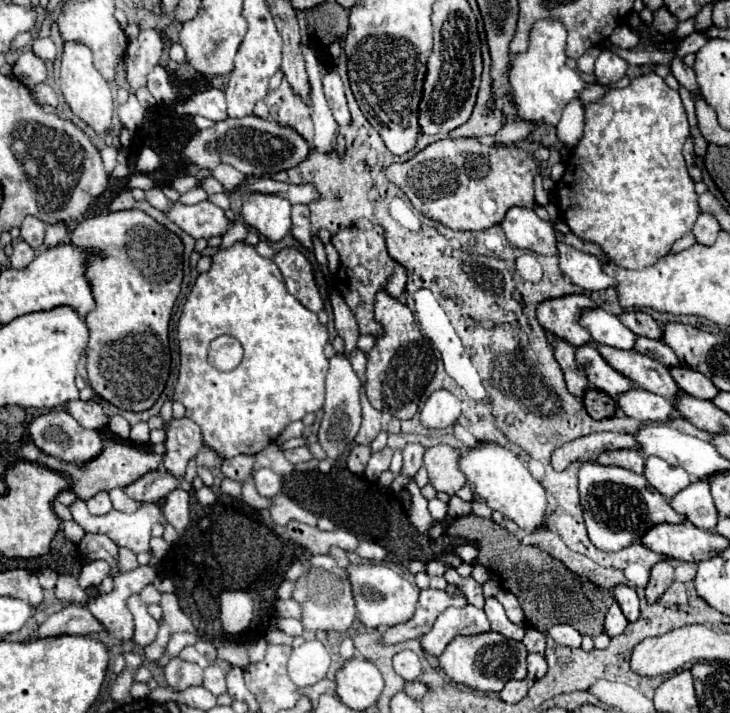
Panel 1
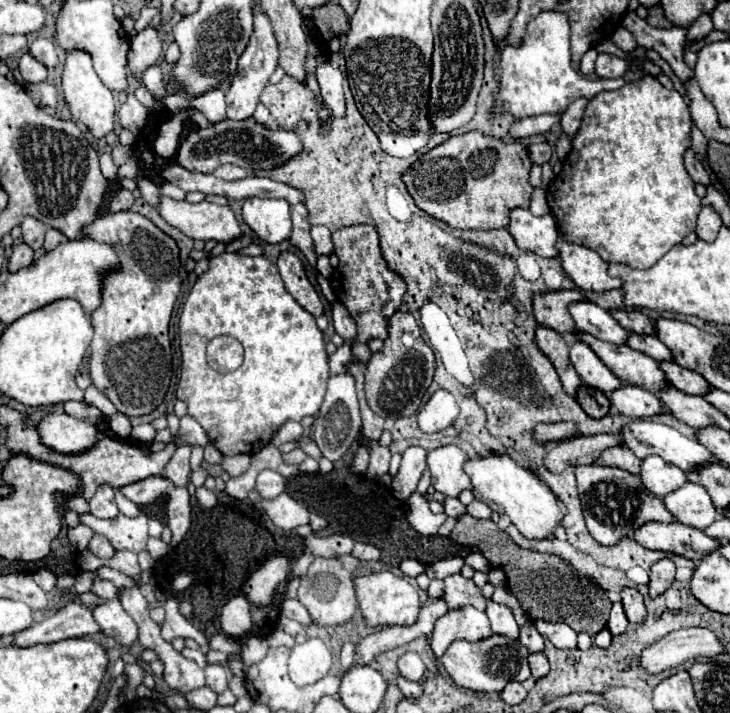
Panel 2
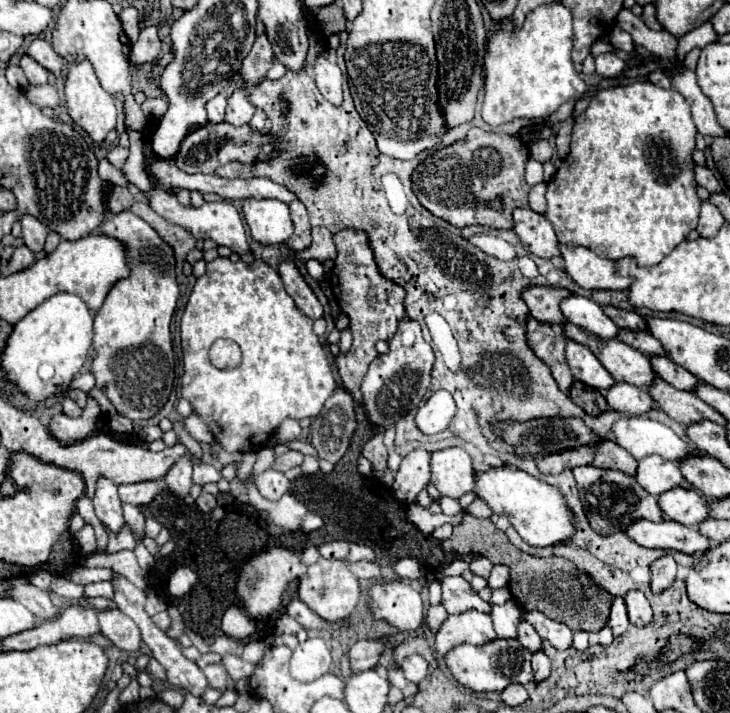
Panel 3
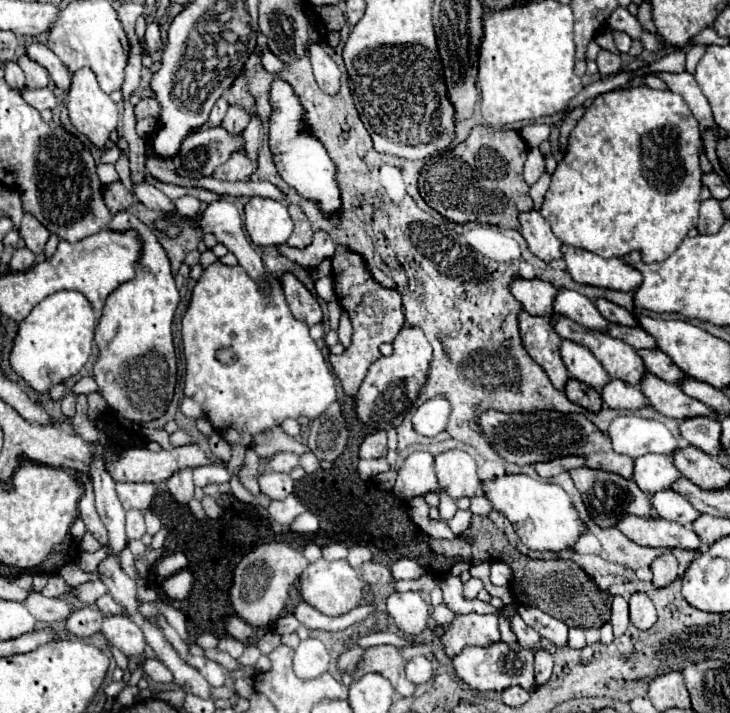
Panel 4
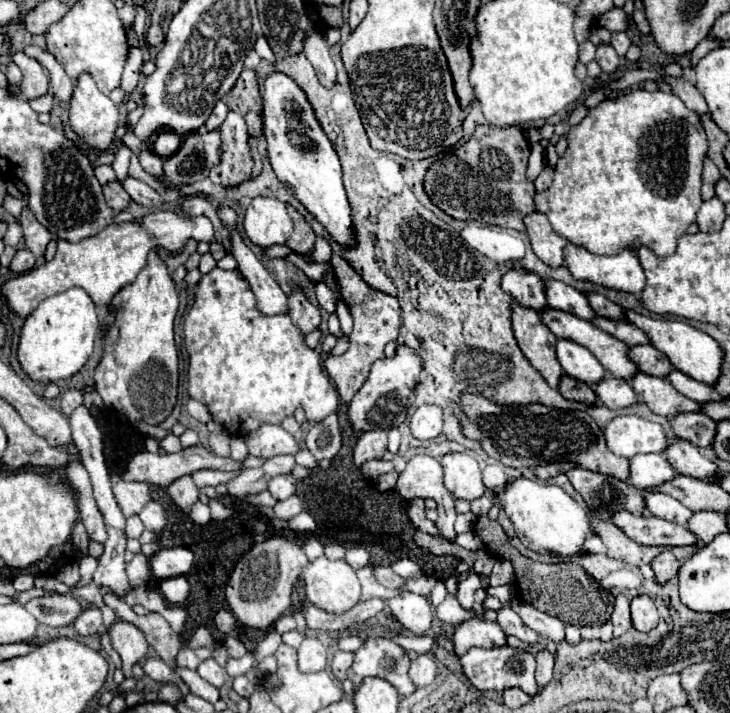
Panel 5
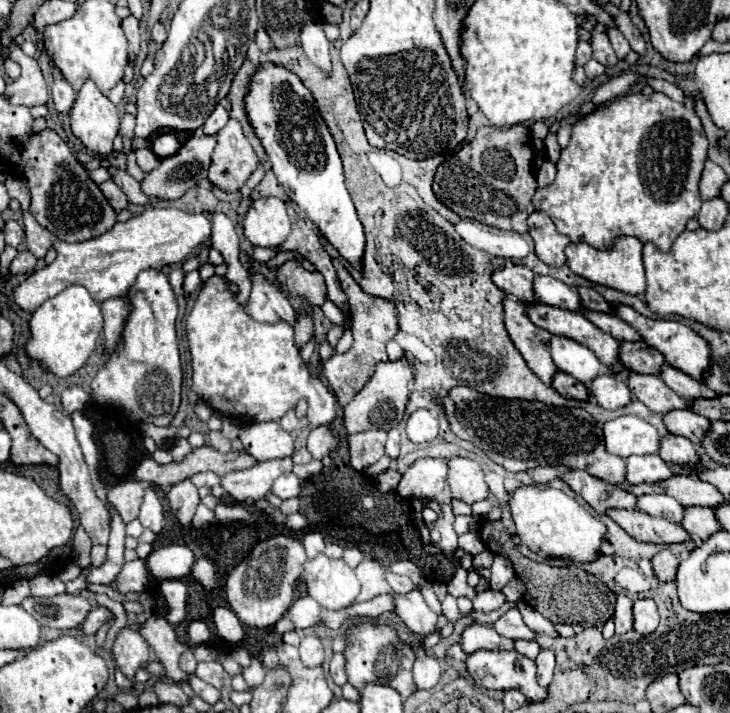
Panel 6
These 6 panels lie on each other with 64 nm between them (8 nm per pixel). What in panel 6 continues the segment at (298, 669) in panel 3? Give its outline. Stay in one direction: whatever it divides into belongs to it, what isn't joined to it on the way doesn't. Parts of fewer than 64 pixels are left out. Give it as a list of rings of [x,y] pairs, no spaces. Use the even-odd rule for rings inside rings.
[[[306,634],[300,642],[300,658],[304,662],[304,666],[320,666],[324,660],[324,648],[318,636]]]

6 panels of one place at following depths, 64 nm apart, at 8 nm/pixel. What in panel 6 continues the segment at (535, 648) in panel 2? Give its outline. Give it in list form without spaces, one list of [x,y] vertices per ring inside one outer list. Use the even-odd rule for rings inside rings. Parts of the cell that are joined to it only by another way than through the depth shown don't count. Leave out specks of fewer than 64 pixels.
[[[514,608],[514,610],[508,610],[504,616],[500,616],[496,622],[494,622],[494,630],[504,636],[504,638],[510,638],[510,640],[516,640],[516,638],[524,638],[524,640],[532,640],[534,638],[534,632],[524,624],[520,612]]]

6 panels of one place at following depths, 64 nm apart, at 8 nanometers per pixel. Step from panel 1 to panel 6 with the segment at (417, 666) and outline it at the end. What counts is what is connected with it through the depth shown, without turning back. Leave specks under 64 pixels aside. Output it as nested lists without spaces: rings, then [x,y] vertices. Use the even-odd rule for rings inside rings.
[[[420,656],[414,662],[414,682],[420,690],[432,690],[442,678],[442,666],[434,656]]]

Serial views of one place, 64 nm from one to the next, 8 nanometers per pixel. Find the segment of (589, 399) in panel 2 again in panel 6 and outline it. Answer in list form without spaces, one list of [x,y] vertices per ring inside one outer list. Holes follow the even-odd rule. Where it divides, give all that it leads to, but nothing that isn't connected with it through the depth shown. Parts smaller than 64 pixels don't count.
[[[556,372],[552,378],[552,388],[564,396],[564,398],[574,398],[574,400],[588,400],[588,390],[582,382],[578,382],[574,376],[566,372]]]

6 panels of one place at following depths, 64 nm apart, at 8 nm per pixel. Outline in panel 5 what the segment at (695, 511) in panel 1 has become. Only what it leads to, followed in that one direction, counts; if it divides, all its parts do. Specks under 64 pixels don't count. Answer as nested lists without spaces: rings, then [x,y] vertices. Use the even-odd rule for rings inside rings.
[[[650,492],[650,494],[644,494],[644,504],[646,504],[646,510],[656,516],[656,518],[664,518],[664,520],[670,520],[670,522],[676,522],[676,524],[686,524],[688,518],[692,516],[692,510],[688,510],[684,504],[680,504],[676,498],[668,496],[668,494],[662,494],[662,492]]]

